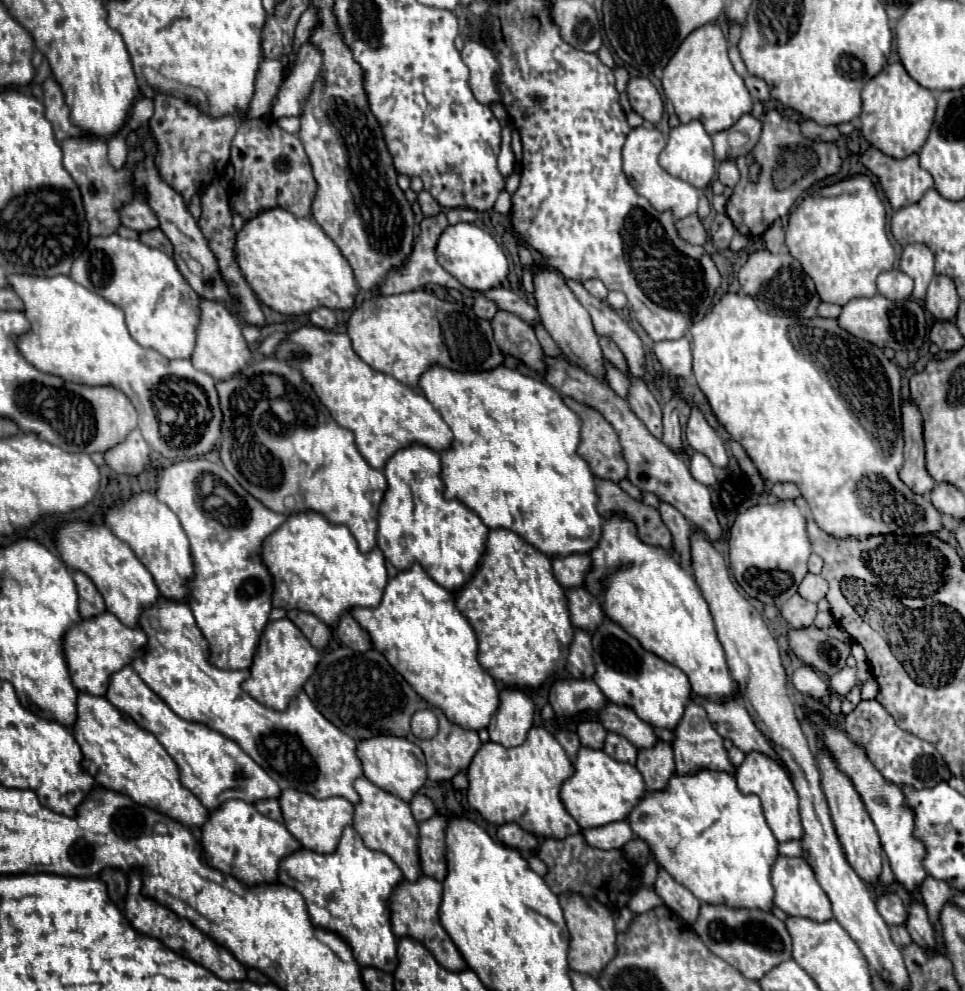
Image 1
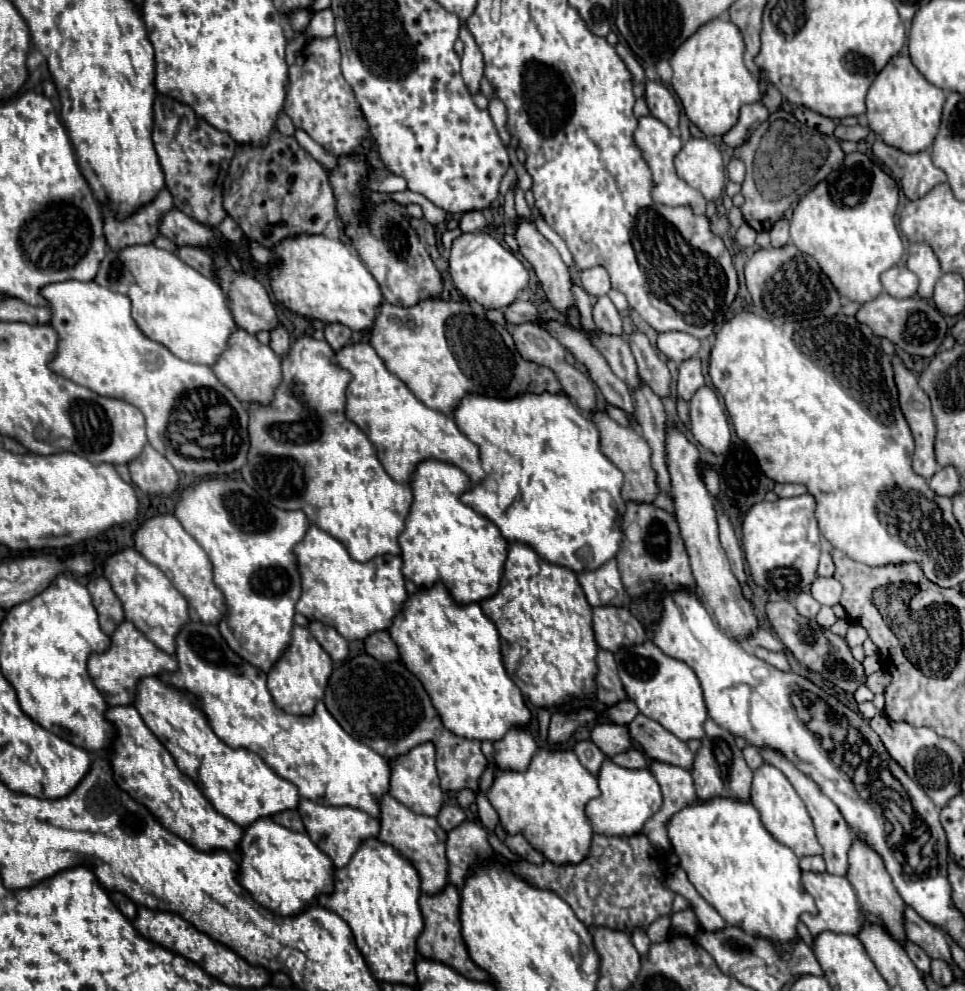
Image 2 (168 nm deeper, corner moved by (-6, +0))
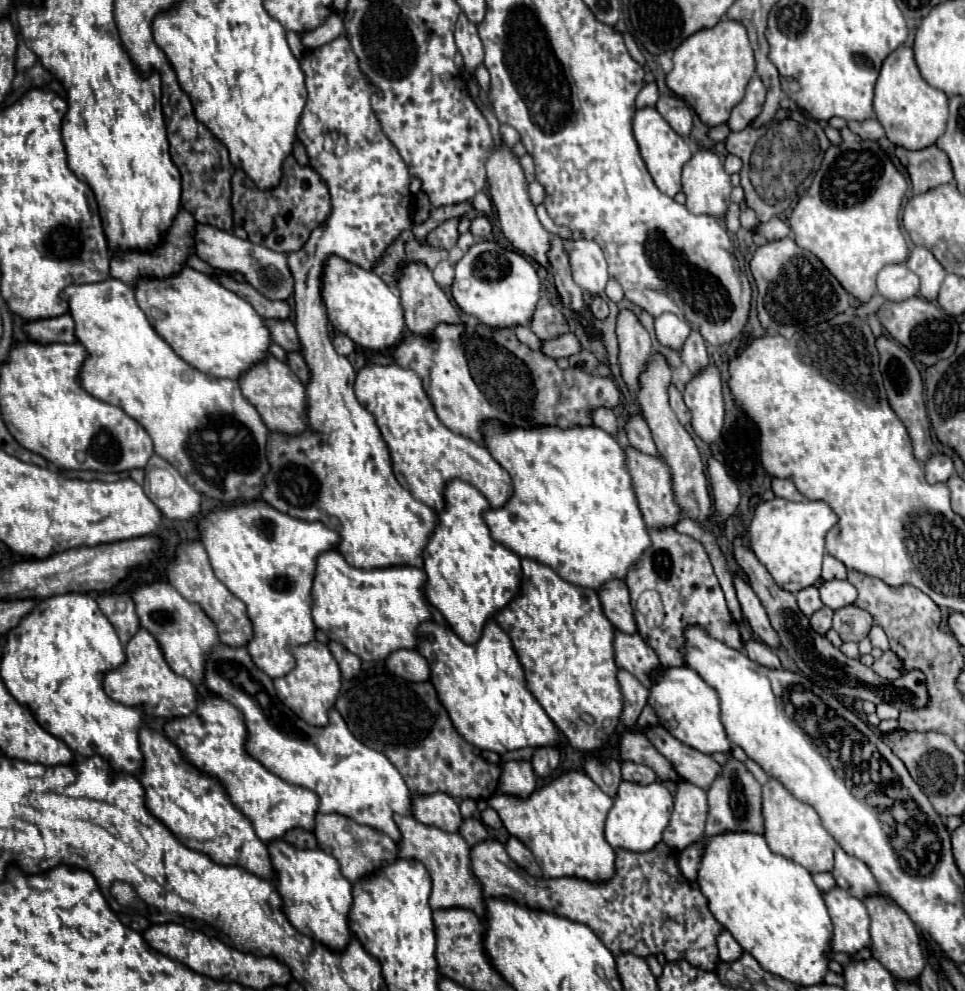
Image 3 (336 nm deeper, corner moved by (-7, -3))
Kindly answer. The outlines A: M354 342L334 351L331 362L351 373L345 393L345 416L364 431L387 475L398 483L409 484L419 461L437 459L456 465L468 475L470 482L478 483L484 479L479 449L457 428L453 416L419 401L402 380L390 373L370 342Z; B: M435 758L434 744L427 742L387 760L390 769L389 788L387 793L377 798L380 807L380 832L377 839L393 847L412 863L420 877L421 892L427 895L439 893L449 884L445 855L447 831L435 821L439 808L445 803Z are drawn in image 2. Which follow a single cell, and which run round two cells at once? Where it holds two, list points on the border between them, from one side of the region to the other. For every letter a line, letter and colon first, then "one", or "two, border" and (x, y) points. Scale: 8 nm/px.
A: one
B: two, border (387, 793), (415, 812), (434, 817)

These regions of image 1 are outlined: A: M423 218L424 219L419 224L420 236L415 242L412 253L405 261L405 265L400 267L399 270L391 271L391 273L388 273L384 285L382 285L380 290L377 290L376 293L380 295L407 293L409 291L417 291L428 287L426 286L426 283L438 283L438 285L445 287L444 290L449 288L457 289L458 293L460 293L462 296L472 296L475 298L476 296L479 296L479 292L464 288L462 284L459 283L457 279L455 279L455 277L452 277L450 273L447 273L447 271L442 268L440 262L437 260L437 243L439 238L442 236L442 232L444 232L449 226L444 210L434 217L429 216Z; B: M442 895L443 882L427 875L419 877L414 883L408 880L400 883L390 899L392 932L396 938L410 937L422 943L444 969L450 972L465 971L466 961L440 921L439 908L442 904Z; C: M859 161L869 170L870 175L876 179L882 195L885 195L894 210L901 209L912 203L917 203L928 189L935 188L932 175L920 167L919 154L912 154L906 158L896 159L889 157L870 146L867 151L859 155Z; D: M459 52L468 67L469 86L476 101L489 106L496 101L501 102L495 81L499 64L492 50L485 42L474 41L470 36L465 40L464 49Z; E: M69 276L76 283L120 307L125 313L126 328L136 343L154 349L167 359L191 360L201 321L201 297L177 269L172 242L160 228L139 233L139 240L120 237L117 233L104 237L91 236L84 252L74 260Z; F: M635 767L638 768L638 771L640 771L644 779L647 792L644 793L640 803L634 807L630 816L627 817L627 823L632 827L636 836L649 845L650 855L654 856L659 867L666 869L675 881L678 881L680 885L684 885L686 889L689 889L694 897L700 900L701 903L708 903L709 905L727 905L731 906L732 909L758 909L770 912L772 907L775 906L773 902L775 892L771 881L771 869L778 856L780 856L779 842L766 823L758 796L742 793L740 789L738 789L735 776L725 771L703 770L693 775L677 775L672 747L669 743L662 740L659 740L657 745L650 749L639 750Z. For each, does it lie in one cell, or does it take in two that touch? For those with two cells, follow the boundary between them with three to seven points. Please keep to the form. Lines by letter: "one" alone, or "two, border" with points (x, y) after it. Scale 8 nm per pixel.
A: one
B: one
C: one
D: one
E: two, border (139, 239), (141, 242), (159, 248), (174, 258)
F: two, border (675, 774), (661, 790), (647, 792)

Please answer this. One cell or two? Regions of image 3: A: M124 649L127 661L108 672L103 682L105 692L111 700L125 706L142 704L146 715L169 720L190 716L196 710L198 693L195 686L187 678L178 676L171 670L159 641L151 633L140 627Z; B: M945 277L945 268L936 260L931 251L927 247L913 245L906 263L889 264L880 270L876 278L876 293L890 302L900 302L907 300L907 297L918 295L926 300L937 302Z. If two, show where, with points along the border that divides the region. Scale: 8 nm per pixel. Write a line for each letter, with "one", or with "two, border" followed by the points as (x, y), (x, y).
A: one
B: two, border (906, 263), (919, 279), (920, 294)

